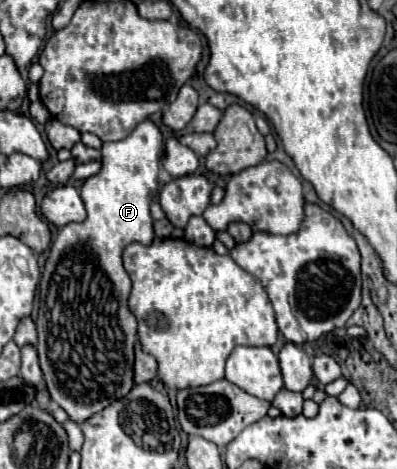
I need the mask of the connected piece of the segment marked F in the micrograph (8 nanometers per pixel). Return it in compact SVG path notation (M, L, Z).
M149 119L139 123L125 139L105 143L101 147L103 167L81 187L81 199L87 209L87 219L83 223L69 223L59 231L41 275L39 317L35 321L39 333L39 365L43 369L51 401L55 401L77 425L87 421L87 417L103 411L113 401L123 399L135 385L133 345L137 339L137 321L127 307L131 281L123 269L121 255L129 243L151 245L151 241L155 239L149 205L159 191L157 173L161 149L161 133Z

